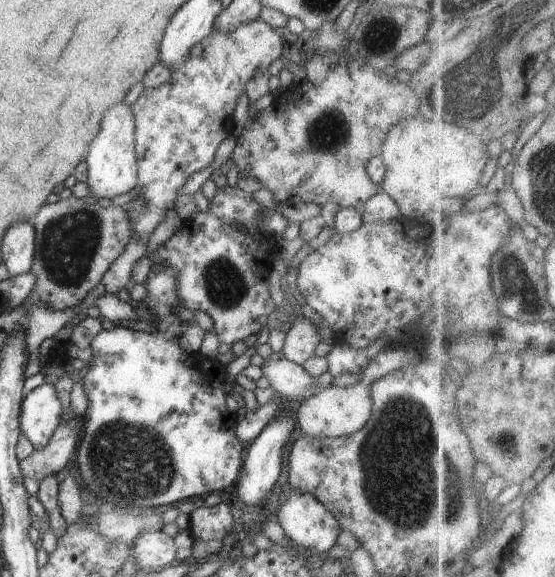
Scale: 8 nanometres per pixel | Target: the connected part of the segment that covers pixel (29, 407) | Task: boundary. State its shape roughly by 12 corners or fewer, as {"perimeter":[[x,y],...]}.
{"perimeter":[[53,384],[32,389],[20,407],[20,431],[43,449],[63,408]]}

